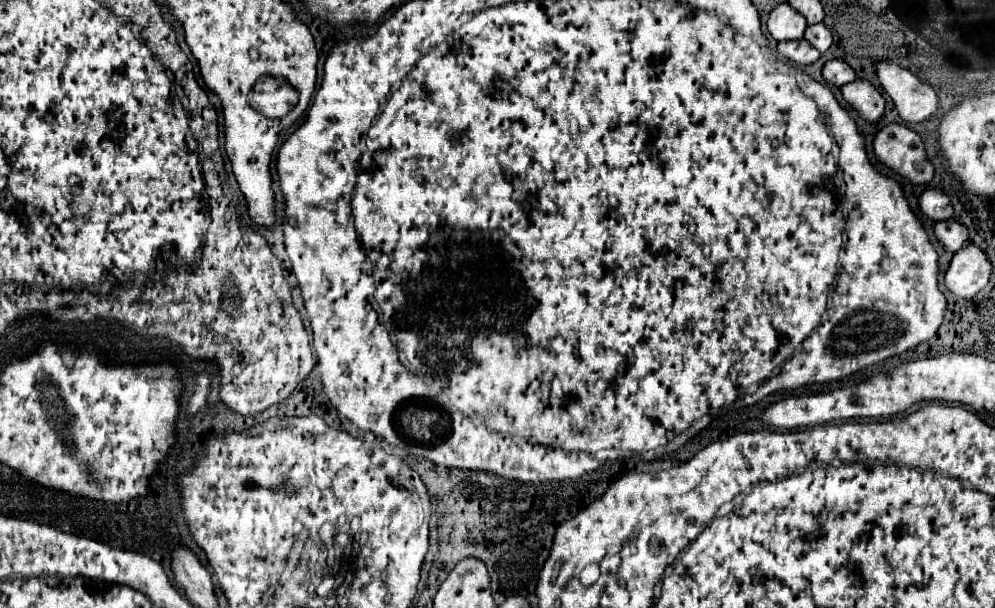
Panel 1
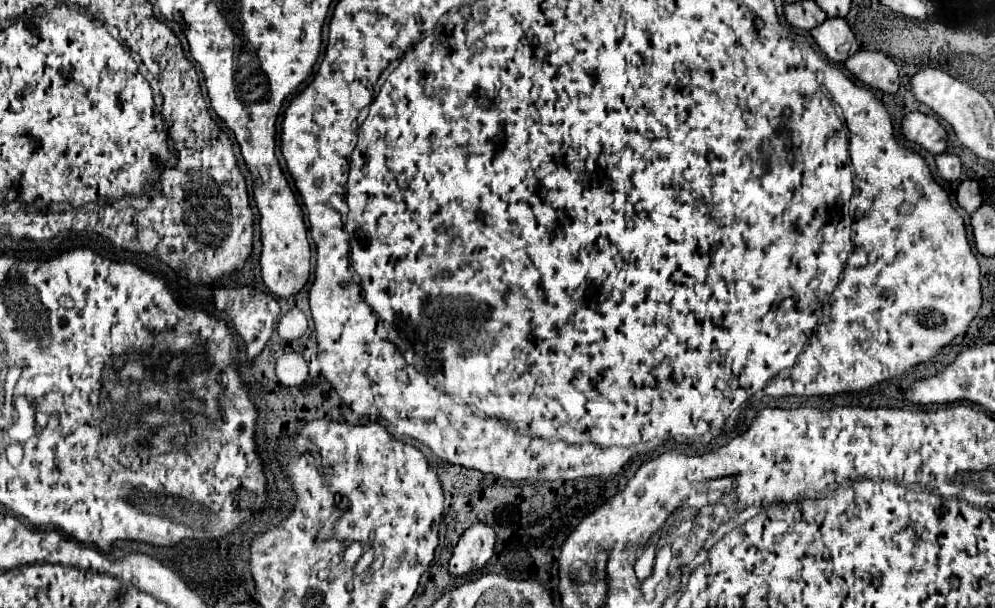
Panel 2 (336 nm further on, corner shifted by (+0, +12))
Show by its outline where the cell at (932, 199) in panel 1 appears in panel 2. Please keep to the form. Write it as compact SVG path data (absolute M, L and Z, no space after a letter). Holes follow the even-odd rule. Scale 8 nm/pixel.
M943 152L935 158L937 162L937 172L943 180L947 182L955 182L959 176L961 176L961 160L957 154L949 154L949 152Z

